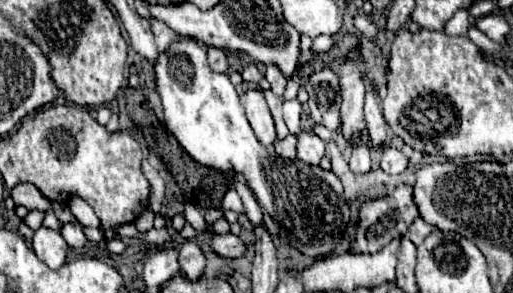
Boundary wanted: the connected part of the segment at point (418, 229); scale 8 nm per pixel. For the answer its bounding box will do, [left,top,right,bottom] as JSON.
[407,218,435,246]

